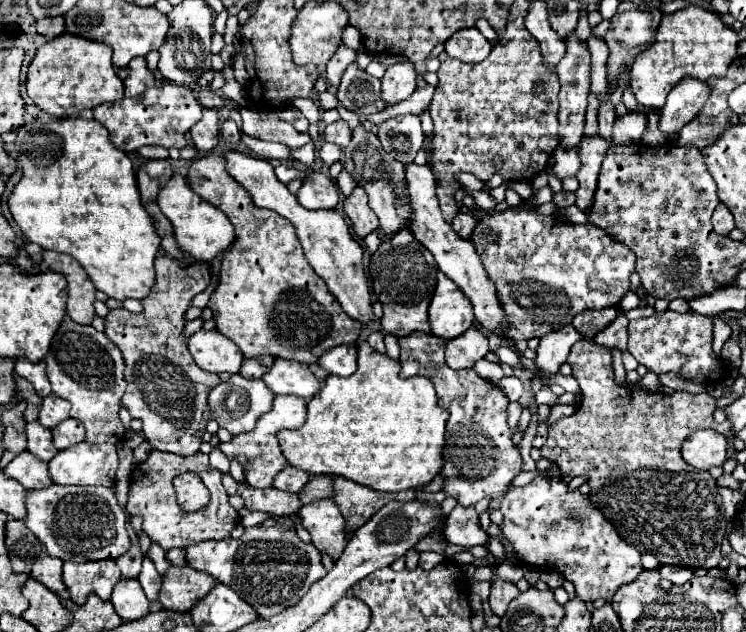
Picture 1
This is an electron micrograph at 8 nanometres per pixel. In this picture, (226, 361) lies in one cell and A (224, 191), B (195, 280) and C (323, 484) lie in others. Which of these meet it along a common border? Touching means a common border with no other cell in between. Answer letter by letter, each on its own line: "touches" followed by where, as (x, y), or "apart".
A: touches (231, 340)
B: touches (195, 363)
C: apart

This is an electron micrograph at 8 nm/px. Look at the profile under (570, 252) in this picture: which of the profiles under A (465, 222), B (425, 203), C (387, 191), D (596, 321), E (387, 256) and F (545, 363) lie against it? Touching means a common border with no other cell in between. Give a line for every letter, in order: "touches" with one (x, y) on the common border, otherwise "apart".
A: touches (473, 229)
B: touches (490, 279)
C: apart
D: touches (594, 309)
E: apart
F: touches (556, 329)

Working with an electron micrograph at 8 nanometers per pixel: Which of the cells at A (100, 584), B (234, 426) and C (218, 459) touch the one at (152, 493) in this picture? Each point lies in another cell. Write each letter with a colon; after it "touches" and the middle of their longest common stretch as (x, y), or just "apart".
A: apart
B: apart
C: touches (212, 467)

